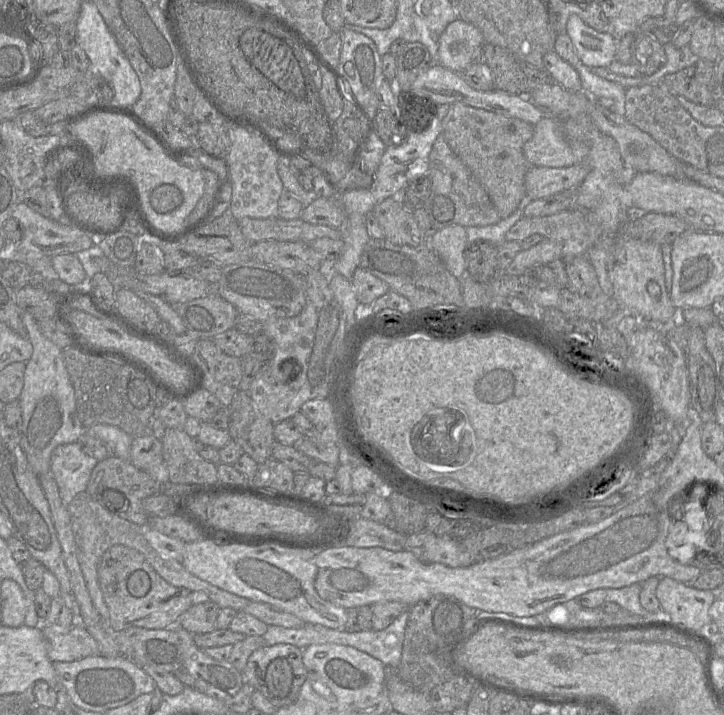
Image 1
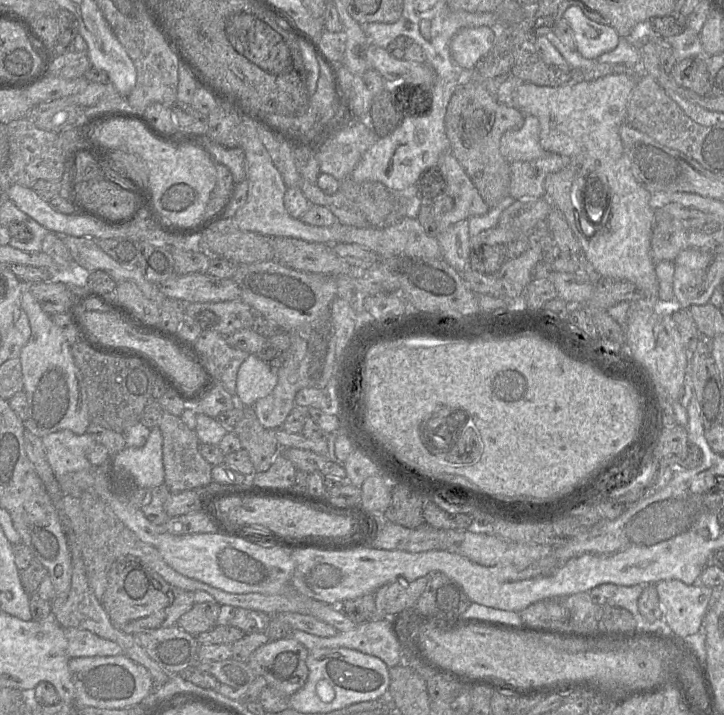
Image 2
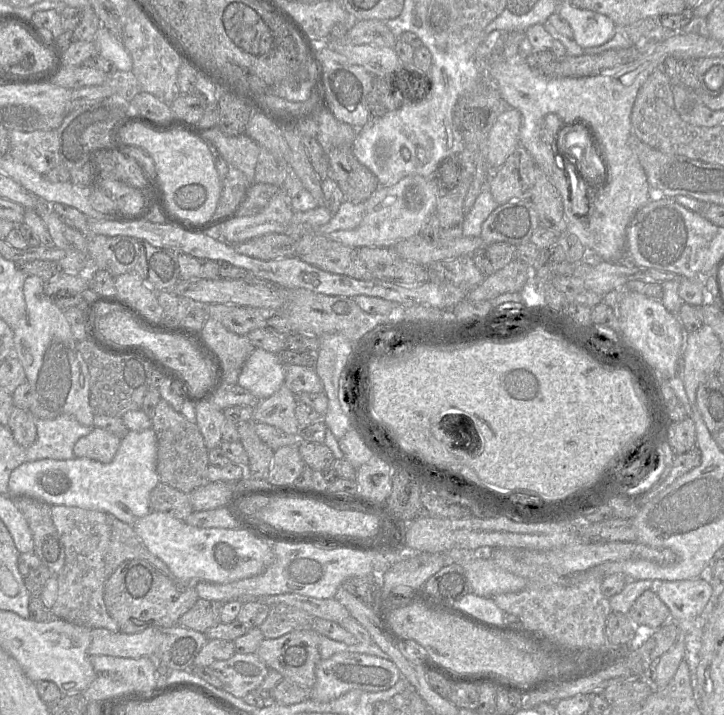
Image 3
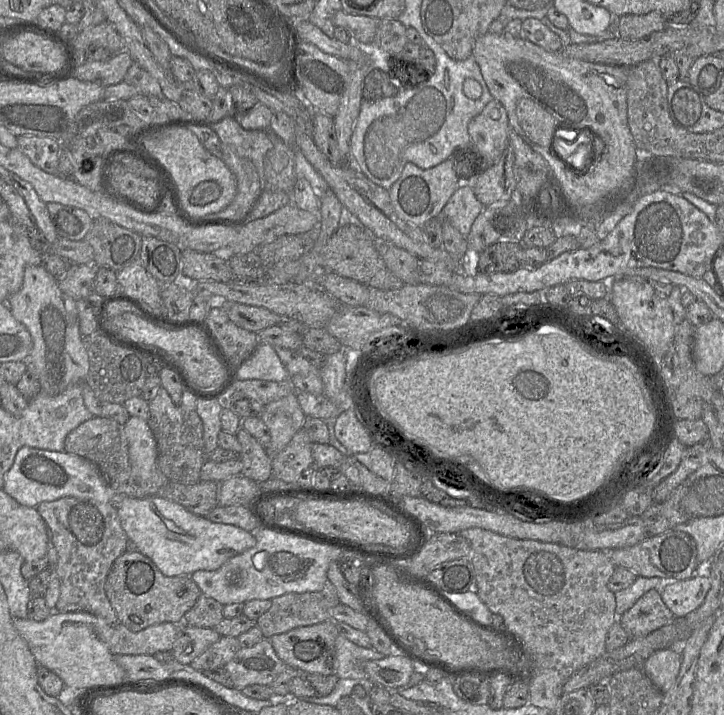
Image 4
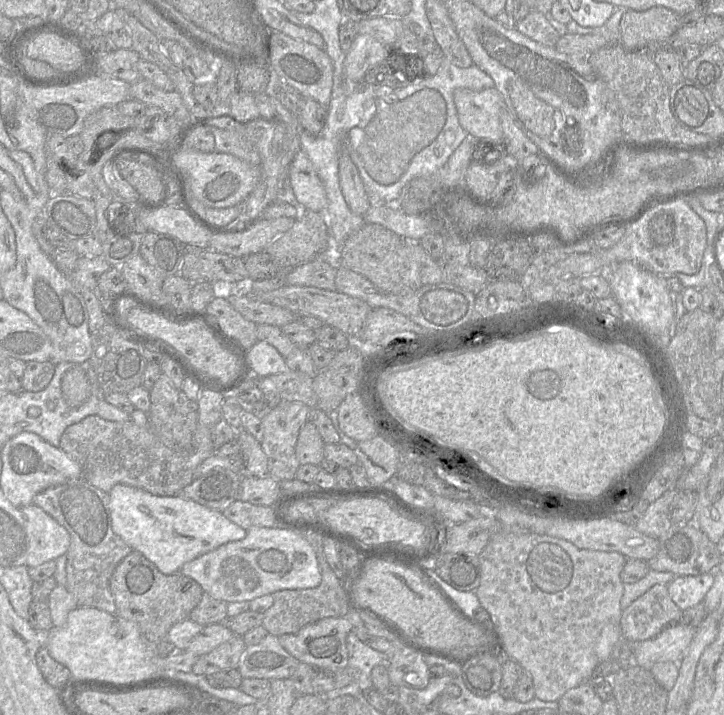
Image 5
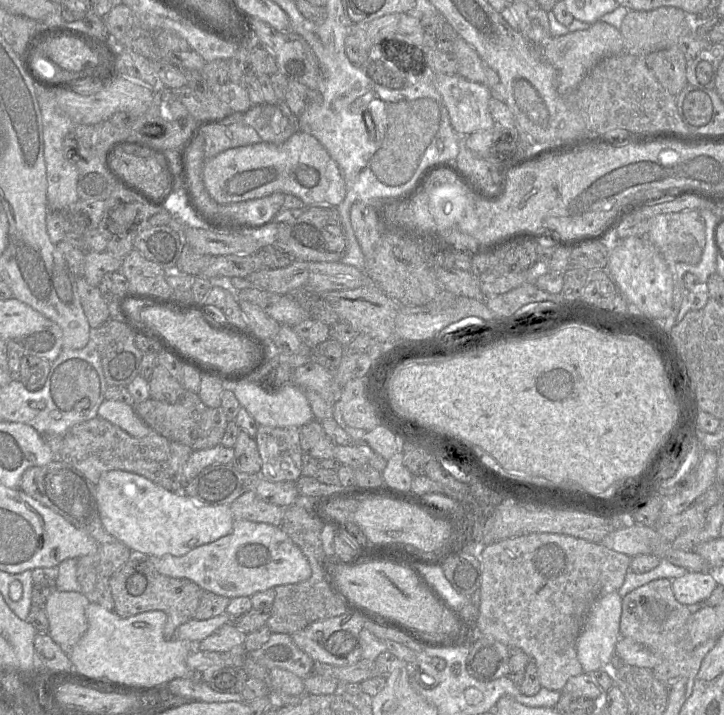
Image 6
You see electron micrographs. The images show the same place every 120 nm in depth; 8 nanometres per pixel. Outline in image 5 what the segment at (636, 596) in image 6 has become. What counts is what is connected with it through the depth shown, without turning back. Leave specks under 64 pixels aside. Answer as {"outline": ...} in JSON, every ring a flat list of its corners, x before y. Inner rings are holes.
{"outline":[[656,584,622,610,621,637,631,643,657,636,669,624,679,623,682,610,673,602,665,584]]}

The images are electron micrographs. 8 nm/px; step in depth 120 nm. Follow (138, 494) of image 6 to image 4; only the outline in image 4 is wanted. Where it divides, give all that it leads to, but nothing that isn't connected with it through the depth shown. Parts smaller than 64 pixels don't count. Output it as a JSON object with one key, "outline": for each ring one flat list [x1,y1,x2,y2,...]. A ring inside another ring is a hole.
{"outline":[[158,495,122,497,117,503,117,513,130,542,167,577,191,575,198,570,217,570,230,558,254,547,257,542,249,531,230,524,211,522]]}

